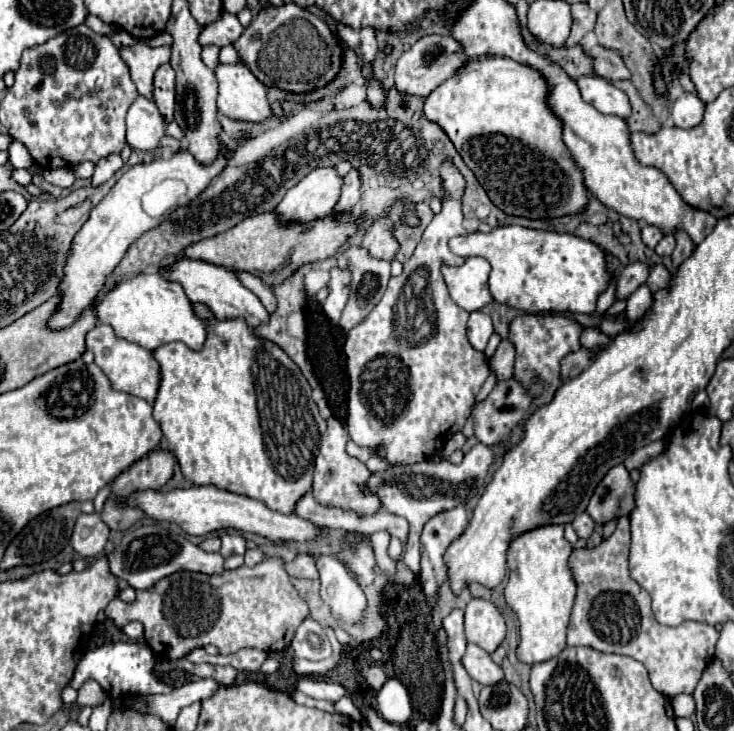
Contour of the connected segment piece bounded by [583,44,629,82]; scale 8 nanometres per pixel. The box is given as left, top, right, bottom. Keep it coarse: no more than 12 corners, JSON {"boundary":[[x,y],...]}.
{"boundary":[[601,44],[583,48],[597,76],[629,78],[621,56]]}

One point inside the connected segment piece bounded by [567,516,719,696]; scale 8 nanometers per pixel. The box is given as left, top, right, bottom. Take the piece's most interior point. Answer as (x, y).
(612, 613)

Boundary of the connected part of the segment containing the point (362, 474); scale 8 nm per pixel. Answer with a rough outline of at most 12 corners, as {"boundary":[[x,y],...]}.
{"boundary":[[337,418],[315,460],[313,494],[323,504],[373,514],[379,498],[361,496],[369,470],[347,456]]}

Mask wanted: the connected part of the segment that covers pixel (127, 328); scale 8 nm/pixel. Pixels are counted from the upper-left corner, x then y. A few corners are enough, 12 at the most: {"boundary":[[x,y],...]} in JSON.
{"boundary":[[157,272],[117,282],[99,324],[155,350],[201,350],[205,322],[183,288]]}

